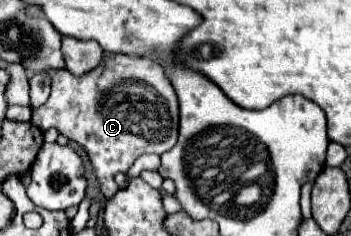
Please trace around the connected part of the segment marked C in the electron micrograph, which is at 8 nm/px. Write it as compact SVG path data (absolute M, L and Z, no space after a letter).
M104 53L102 65L94 69L94 73L74 77L66 73L66 69L58 69L50 73L50 77L52 77L50 99L46 101L46 105L34 109L32 123L40 127L42 131L56 127L64 137L80 143L86 149L106 199L110 199L118 191L118 185L114 183L116 173L126 173L134 165L134 161L144 153L162 155L176 145L178 141L178 97L160 63L148 57L138 57L138 55Z

